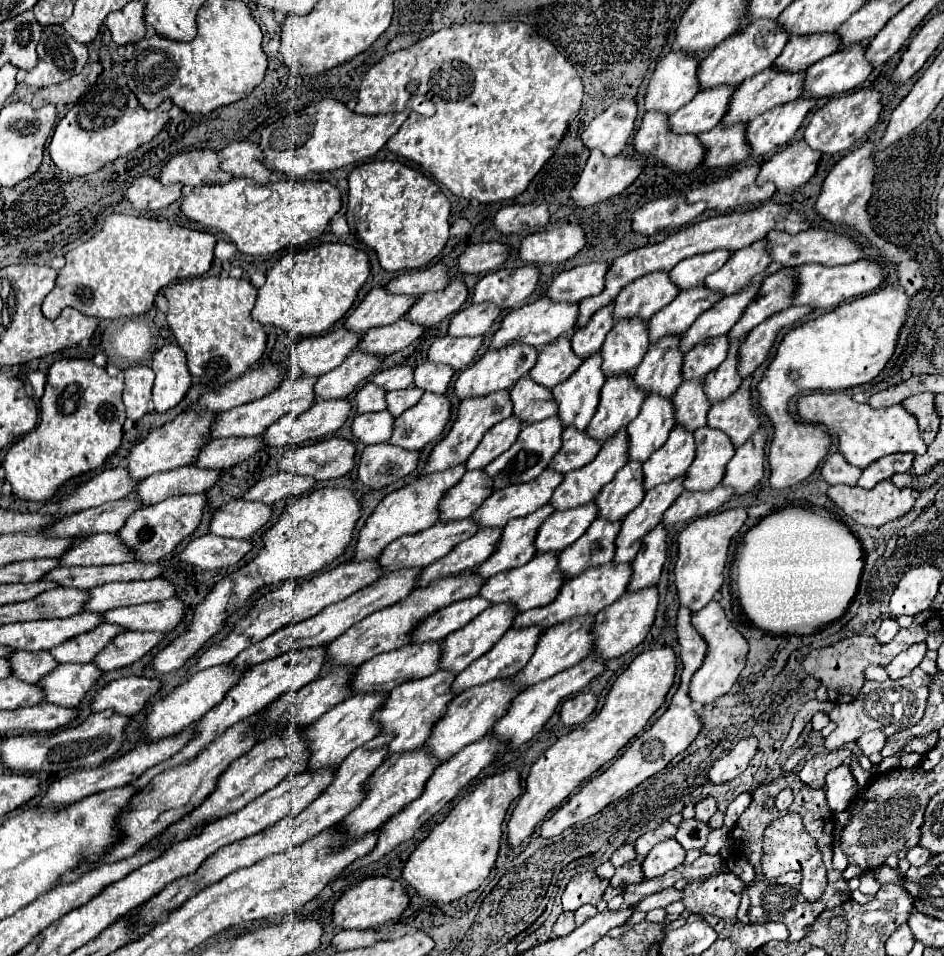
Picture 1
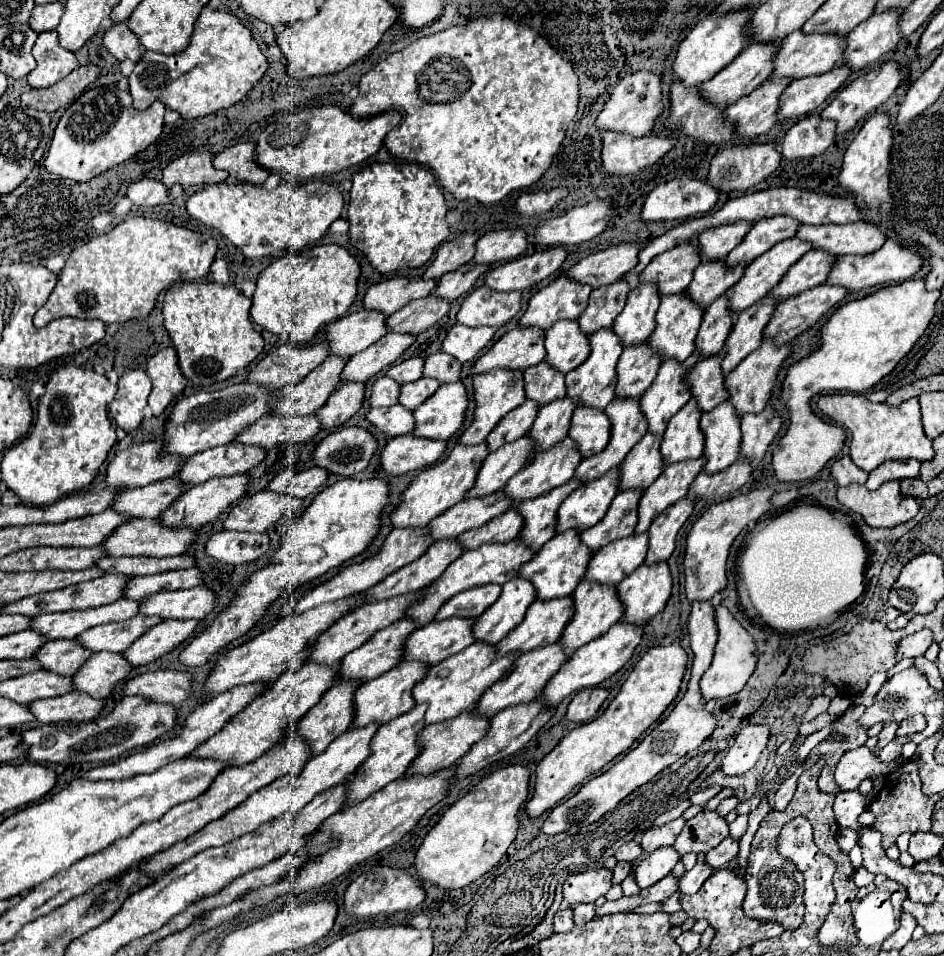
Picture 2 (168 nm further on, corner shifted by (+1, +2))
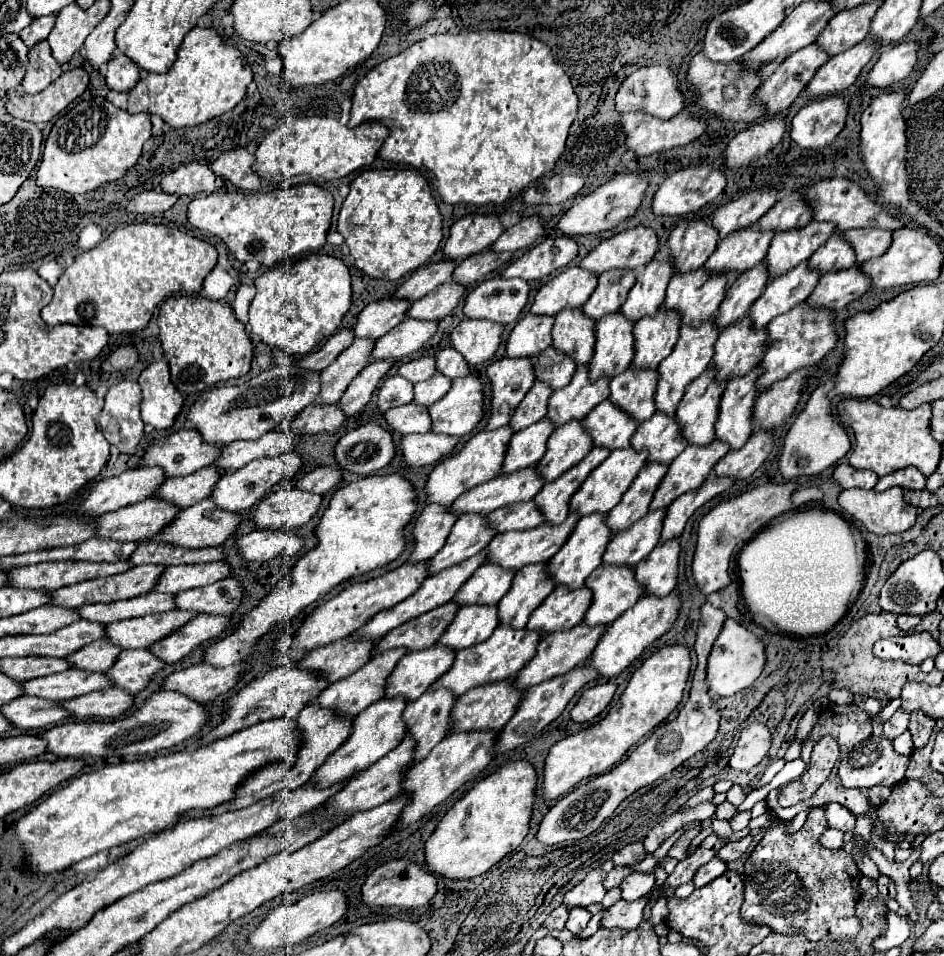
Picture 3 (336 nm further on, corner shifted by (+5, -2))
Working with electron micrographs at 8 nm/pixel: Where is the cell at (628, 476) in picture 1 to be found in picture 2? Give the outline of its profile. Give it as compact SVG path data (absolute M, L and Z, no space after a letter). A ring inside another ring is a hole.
M645 435L621 463L621 489L643 487L647 489L663 471L661 435Z

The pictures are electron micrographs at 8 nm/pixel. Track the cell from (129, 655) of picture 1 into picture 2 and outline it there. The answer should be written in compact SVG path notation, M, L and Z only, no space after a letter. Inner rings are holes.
M197 619L163 621L143 633L123 655L135 665L147 665L187 641L199 623Z

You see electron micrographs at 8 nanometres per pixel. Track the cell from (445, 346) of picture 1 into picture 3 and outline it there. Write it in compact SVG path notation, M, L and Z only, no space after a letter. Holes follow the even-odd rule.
M463 319L451 333L451 347L473 367L491 359L501 343L503 325L493 321Z

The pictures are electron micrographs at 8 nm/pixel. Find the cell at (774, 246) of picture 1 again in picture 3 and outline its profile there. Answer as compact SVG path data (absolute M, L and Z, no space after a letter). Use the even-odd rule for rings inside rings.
M835 229L835 235L839 235L853 247L861 263L883 255L891 243L891 231L883 229L849 229L849 231Z

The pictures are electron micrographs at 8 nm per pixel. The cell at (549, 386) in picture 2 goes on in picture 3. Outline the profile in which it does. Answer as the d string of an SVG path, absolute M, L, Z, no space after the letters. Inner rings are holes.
M553 347L541 351L533 363L535 379L547 383L553 391L565 387L573 377L575 369L577 369L575 363L567 355L561 355L559 351L555 351Z

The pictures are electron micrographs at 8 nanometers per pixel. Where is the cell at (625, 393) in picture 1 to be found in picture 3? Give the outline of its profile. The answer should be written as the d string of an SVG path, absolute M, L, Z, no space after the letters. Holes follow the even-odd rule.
M657 311L653 319L641 319L641 323L635 323L633 335L635 335L635 355L633 355L631 367L633 369L657 369L659 363L667 355L671 355L673 345L679 339L677 319L669 319L669 315L661 315L661 311Z

